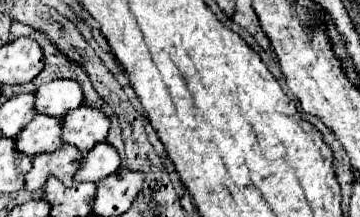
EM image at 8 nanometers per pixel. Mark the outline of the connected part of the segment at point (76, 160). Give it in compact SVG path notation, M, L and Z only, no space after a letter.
M67 145L59 147L51 155L37 155L33 159L31 171L25 175L25 189L27 191L37 191L39 187L45 185L49 175L59 177L59 181L65 187L71 187L73 185L73 175L77 171L79 163L81 163L79 151L75 151L73 147L67 147Z

